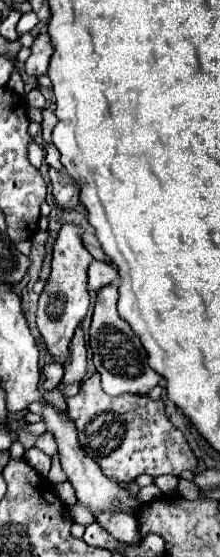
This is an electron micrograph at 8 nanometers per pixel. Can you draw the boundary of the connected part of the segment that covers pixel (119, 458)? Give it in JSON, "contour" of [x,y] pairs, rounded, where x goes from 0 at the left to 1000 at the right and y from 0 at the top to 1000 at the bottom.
{"contour":[[[445,668],[364,689],[345,711],[300,715],[309,747],[345,758],[364,801],[445,829],[473,855],[536,865],[600,865],[636,851],[818,855],[836,844],[891,844],[900,822],[855,801],[836,779],[755,750],[745,718],[691,718],[636,707],[491,711],[455,693]]]}

